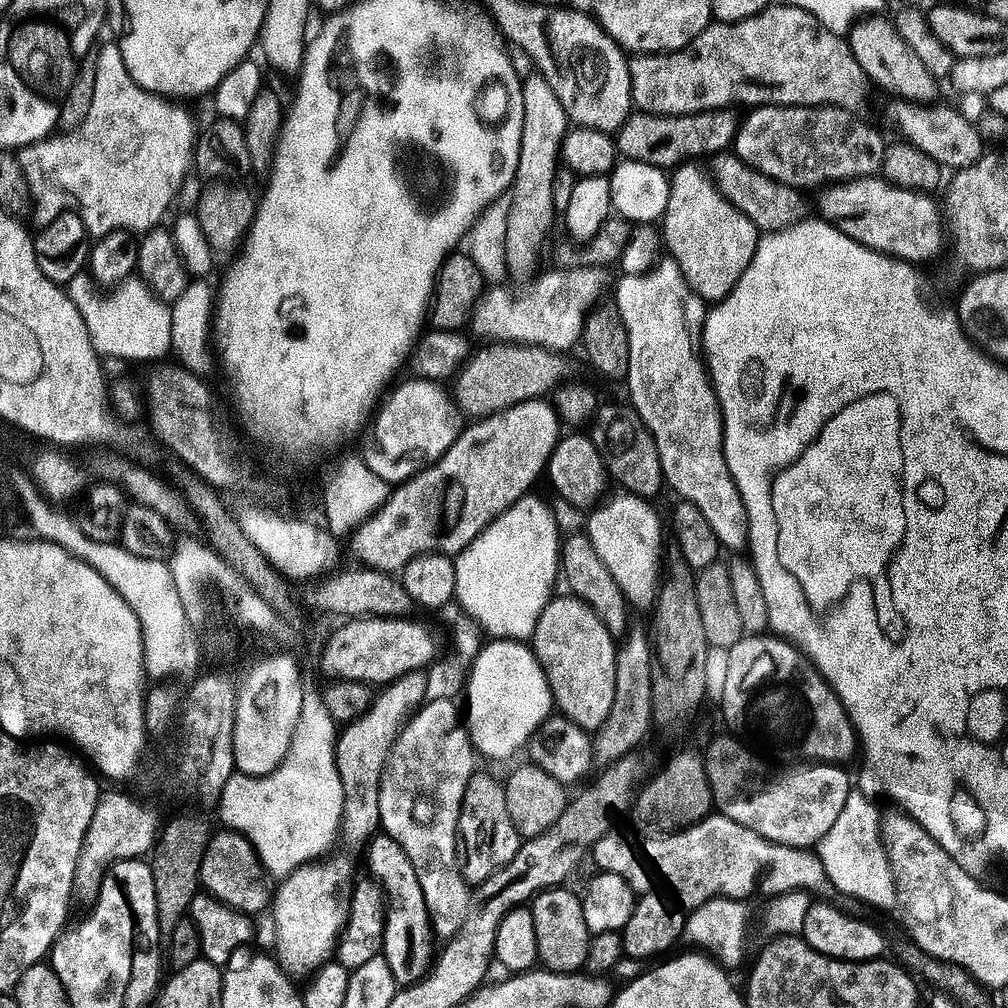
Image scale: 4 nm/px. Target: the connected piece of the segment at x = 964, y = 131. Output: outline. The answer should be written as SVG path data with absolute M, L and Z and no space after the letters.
M897 99L892 103L894 104L889 106L888 114L896 123L897 130L904 135L901 137L907 143L918 146L922 154L930 154L930 158L934 158L934 162L938 162L941 168L958 173L964 168L974 166L986 155L985 138L977 125L972 120L968 121L958 109L947 108L944 102L925 106Z

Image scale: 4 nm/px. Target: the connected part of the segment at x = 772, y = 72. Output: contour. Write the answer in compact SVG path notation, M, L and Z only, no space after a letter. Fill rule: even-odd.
M781 3L762 14L737 24L713 22L708 29L680 52L655 56L633 55L630 60L633 102L649 116L689 116L699 112L719 112L721 108L846 108L860 110L868 96L870 81L851 50L849 41L823 28L801 8Z

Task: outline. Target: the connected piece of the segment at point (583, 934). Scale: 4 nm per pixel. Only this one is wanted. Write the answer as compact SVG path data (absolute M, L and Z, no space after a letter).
M561 886L541 892L530 907L538 937L541 965L550 972L575 975L586 967L594 934L586 922L583 899L568 890Z

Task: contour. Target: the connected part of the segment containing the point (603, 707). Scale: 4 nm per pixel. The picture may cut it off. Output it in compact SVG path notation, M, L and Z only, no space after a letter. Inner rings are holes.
M564 594L561 600L553 598L538 618L536 632L530 639L530 647L546 674L559 715L589 734L599 732L606 718L610 718L610 709L614 706L614 682L618 682L618 644L610 630L599 620L598 614L590 605L584 604L571 594Z

